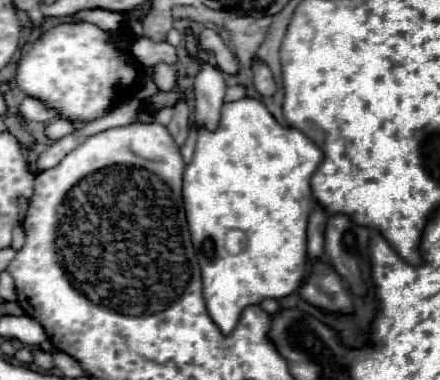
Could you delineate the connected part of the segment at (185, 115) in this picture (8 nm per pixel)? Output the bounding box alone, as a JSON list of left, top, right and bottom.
[167,101,189,147]

